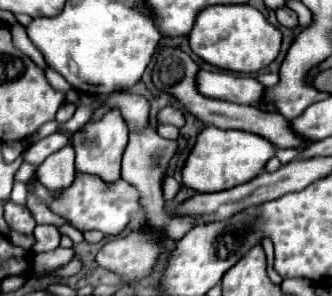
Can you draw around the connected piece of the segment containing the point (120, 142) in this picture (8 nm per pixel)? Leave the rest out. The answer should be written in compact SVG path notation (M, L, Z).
M111 108L103 114L101 120L97 122L87 122L83 128L79 128L71 136L71 146L75 148L75 170L77 172L87 172L87 174L97 174L107 182L113 182L121 176L121 156L127 146L127 124L117 108Z

